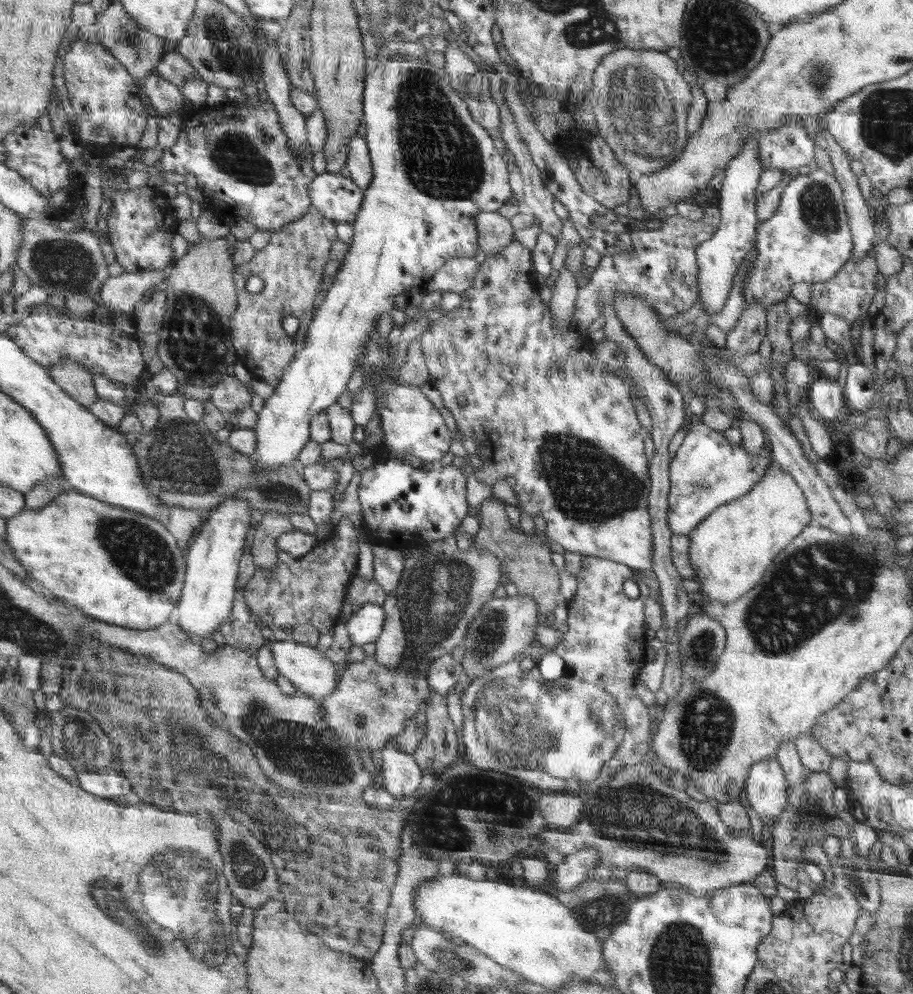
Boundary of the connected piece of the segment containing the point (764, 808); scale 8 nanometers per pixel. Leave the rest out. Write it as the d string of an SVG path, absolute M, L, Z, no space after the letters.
M759 761L747 778L746 798L756 810L762 824L771 826L788 805L788 784L780 762Z

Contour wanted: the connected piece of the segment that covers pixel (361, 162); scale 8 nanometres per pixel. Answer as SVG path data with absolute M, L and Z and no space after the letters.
M356 133L352 135L348 148L351 148L351 154L348 155L346 168L350 171L351 179L364 192L368 189L373 175L367 140Z

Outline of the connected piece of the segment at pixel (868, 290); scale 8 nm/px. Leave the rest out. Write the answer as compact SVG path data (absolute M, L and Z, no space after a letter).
M870 254L864 255L862 259L851 259L839 274L826 282L810 285L809 310L815 311L819 316L832 313L834 316L842 316L848 324L858 322L858 318L864 318L868 314L868 308L873 303L872 296L876 294L876 260L870 258Z

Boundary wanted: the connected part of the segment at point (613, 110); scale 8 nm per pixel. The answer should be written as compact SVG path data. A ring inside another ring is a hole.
M622 49L604 56L594 75L590 105L595 116L599 136L606 140L616 160L632 175L652 174L670 166L684 150L689 140L687 130L688 106L692 102L687 74L678 70L675 60L658 50Z

